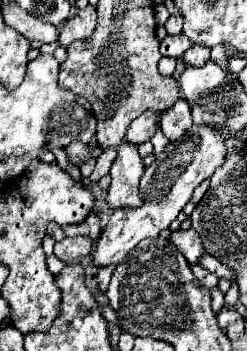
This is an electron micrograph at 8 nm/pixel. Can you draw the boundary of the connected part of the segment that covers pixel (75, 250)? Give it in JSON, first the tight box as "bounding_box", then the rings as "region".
{"bounding_box":[54,236,92,264],"region":[[[74,236],[74,238],[64,238],[62,242],[56,242],[54,256],[60,258],[64,264],[78,264],[90,254],[90,250],[92,250],[92,238]]]}

